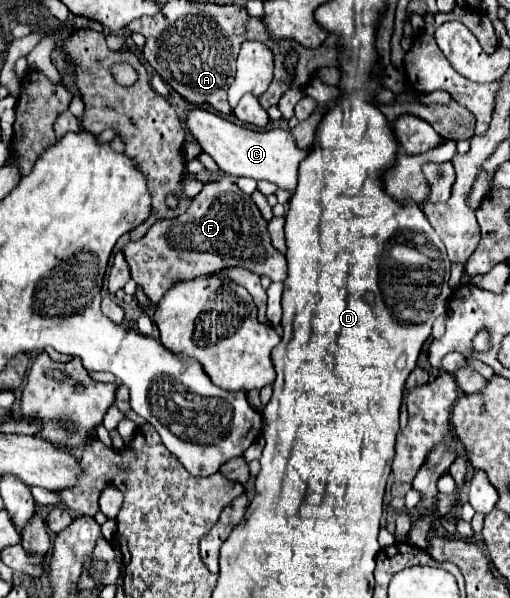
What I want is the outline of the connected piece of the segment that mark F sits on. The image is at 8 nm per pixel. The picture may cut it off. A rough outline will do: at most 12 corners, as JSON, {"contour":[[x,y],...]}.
{"contour":[[229,177],[129,241],[153,305],[177,279],[285,279],[267,221]]}

